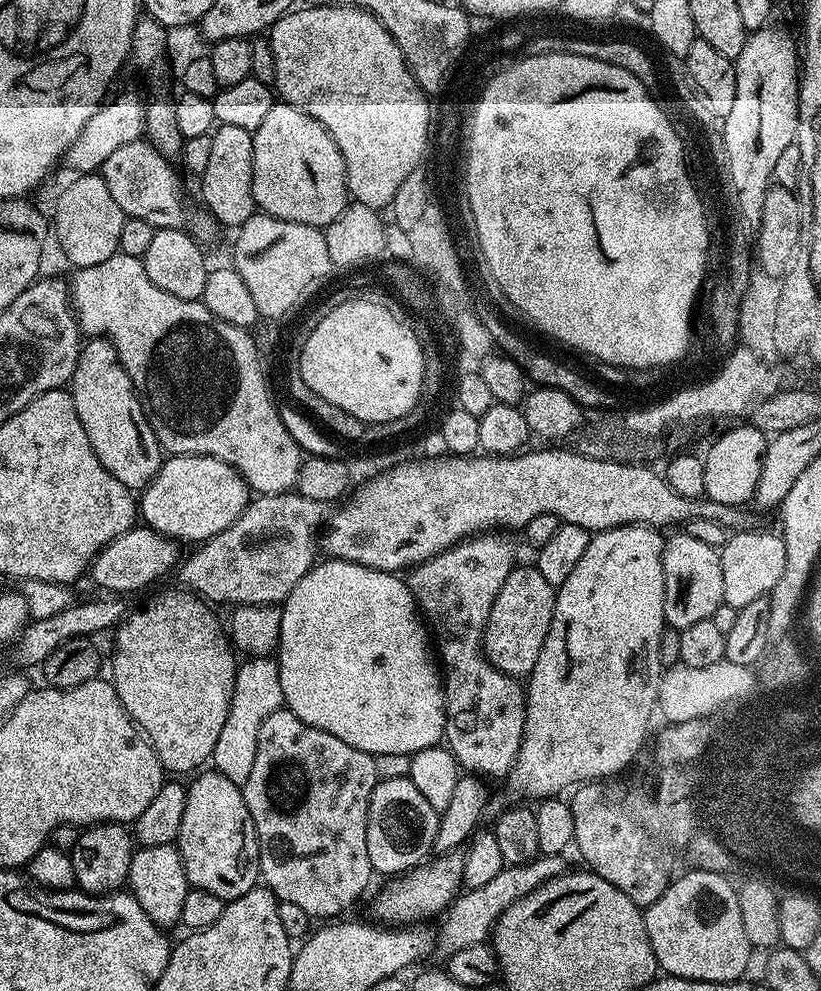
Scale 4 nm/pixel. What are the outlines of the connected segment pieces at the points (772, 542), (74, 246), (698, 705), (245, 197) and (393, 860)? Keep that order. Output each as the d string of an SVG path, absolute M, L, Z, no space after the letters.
M733 531L724 543L724 547L719 549L724 603L738 610L754 602L755 599L765 598L772 593L778 578L782 578L782 570L786 568L786 546L784 537L779 531L748 531Z
M80 174L72 178L65 186L64 193L56 200L54 240L56 236L73 269L98 266L98 262L106 262L106 258L116 255L125 219L124 211L118 202L114 202L103 175Z
M726 659L711 666L686 667L681 664L669 667L662 675L656 695L657 711L671 725L711 716L724 709L745 703L755 691L756 676L747 666Z
M219 125L211 133L214 147L203 176L199 177L200 196L203 207L225 229L239 229L257 211L252 175L254 174L254 146L252 133L241 130L239 126Z
M400 776L393 780L381 779L372 791L368 807L366 854L370 854L373 873L380 875L381 872L386 876L384 878L411 872L417 865L424 864L435 849L436 831L440 825L434 806L430 806L430 802L426 802L422 794L418 794L412 780Z

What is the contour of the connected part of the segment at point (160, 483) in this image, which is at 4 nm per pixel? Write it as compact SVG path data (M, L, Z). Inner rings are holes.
M169 455L161 463L160 473L143 489L138 512L147 527L174 541L203 542L230 527L249 503L248 484L231 464L213 456Z

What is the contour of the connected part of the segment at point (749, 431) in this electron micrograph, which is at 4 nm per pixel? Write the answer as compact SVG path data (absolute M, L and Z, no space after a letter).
M740 422L737 428L724 432L708 448L708 453L703 453L704 469L706 470L706 486L704 496L714 502L731 504L733 506L744 506L744 503L751 501L756 494L758 486L758 474L762 474L762 462L768 449L769 437L761 428L755 428L751 422Z

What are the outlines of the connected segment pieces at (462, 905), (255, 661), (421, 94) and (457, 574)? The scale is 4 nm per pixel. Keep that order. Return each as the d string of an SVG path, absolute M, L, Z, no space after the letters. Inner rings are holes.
M541 854L529 864L507 865L492 881L486 882L486 886L461 891L447 909L448 921L444 924L444 937L441 940L439 937L434 948L435 955L447 958L458 954L458 950L466 950L466 946L478 946L485 943L492 935L492 927L507 908L548 880L564 875L566 871L564 859L563 855L546 856Z
M266 656L245 659L236 669L234 698L226 724L222 726L222 734L218 734L218 742L214 742L211 763L215 771L230 778L230 782L244 785L246 778L250 778L250 770L254 767L254 754L258 754L258 730L262 730L262 722L266 722L270 714L283 708L284 695L279 663Z
M347 3L344 4L324 4L321 8L303 8L303 6L300 6L281 16L272 25L270 43L274 54L274 66L276 67L274 88L283 103L294 106L298 110L310 114L310 118L322 122L322 126L330 134L330 138L334 138L334 142L338 146L346 166L348 190L351 199L357 204L365 204L377 210L384 210L391 205L394 194L398 194L398 186L402 186L402 182L406 182L406 174L414 172L415 168L420 166L424 160L424 151L425 154L429 151L430 125L434 120L434 112L428 109L429 97L424 89L420 87L420 83L417 82L412 71L408 69L408 63L404 61L402 50L398 50L394 38L390 38L390 34L386 30L386 26L382 26L382 22L378 22L378 18L374 14L370 14L366 9L353 8Z
M507 535L470 536L467 540L461 540L453 548L447 548L442 554L416 565L406 576L406 583L412 590L412 597L416 600L423 619L427 621L434 633L434 644L442 661L446 747L465 773L475 774L480 778L507 777L516 762L516 755L524 738L526 722L525 685L517 677L498 671L484 656L484 631L488 625L490 610L494 606L494 598L498 598L498 590L502 590L502 582L506 582L506 578L512 573L518 560L511 542L504 536Z

